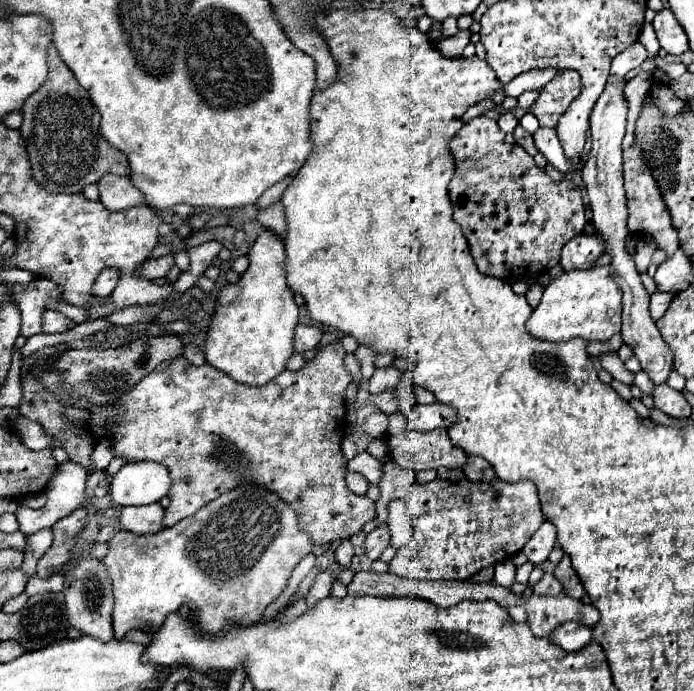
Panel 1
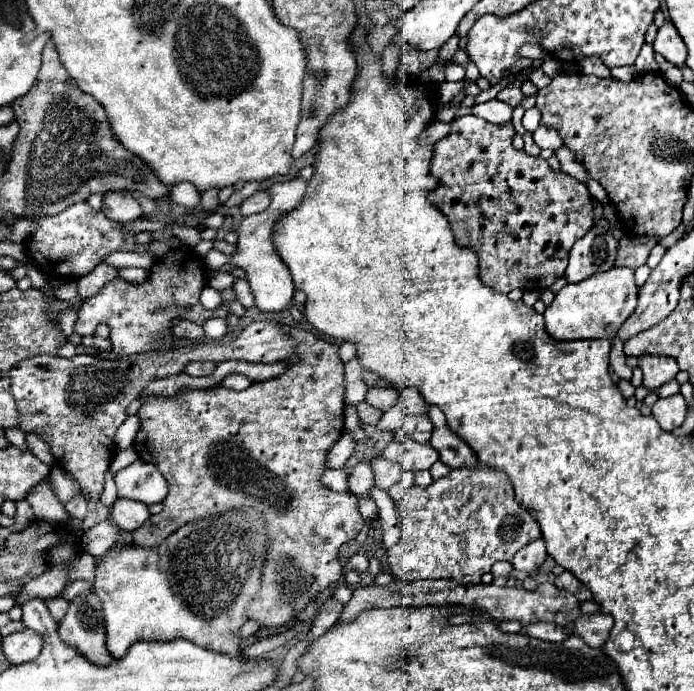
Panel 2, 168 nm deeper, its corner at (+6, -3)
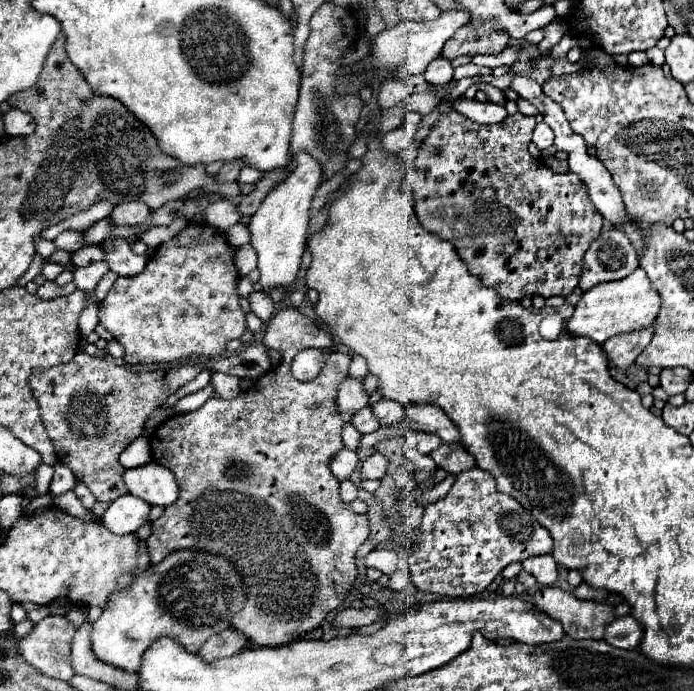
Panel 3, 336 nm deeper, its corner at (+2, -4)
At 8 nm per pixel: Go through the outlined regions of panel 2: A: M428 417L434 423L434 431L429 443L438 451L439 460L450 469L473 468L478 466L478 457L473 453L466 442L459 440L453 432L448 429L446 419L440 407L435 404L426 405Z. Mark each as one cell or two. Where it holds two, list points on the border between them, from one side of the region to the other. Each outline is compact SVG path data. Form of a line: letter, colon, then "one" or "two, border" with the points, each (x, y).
A: one

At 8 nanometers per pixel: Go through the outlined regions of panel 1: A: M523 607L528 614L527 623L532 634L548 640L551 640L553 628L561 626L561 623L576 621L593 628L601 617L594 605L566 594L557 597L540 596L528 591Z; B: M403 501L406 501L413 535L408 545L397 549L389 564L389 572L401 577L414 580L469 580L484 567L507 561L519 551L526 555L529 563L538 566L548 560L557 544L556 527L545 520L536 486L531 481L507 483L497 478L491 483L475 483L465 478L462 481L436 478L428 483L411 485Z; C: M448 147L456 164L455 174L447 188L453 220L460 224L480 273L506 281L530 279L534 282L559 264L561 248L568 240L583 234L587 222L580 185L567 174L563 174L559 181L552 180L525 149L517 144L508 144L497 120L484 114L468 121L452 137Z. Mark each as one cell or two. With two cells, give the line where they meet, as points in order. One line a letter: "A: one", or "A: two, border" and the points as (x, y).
A: one
B: two, border (545, 520), (529, 537), (521, 550)
C: one

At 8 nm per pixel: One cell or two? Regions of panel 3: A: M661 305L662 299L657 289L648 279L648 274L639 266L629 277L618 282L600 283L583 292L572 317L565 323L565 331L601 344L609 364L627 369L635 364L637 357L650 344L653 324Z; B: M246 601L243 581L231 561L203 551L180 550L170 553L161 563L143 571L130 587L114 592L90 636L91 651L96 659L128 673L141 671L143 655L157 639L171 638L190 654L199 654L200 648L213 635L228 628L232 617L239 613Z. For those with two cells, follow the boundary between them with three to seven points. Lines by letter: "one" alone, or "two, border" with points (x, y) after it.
A: two, border (652, 326), (614, 334), (600, 343)
B: one

